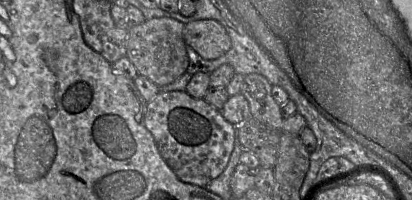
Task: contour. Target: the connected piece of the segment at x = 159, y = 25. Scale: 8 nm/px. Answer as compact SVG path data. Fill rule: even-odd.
M152 18L128 27L126 57L138 74L147 77L158 87L168 85L182 76L189 66L187 45L183 37L185 24L172 18Z

